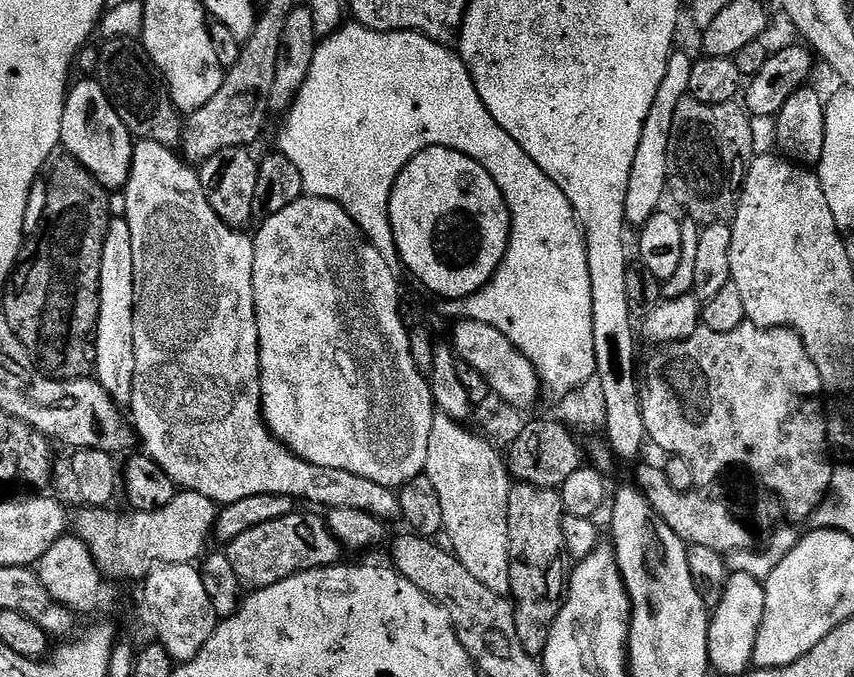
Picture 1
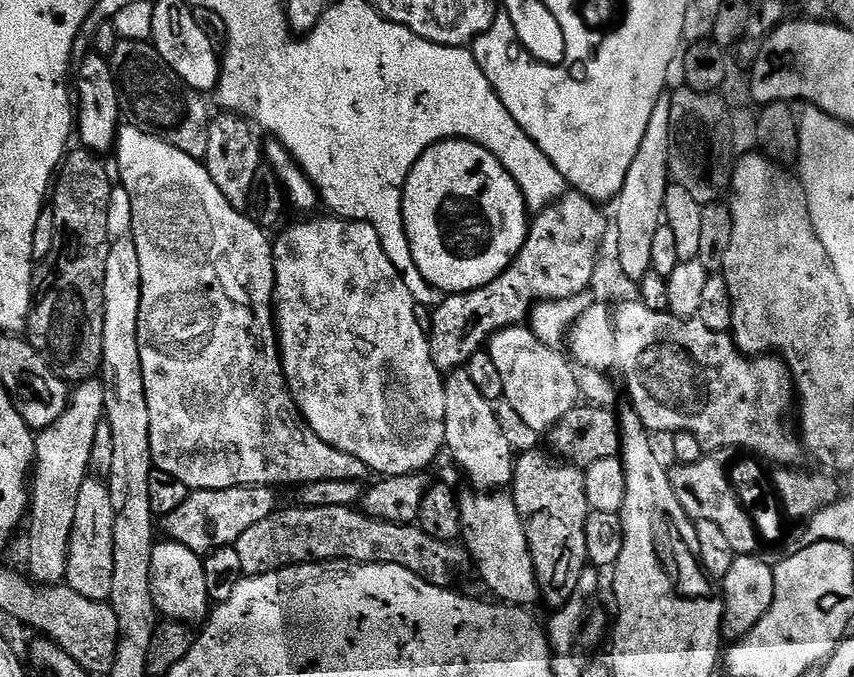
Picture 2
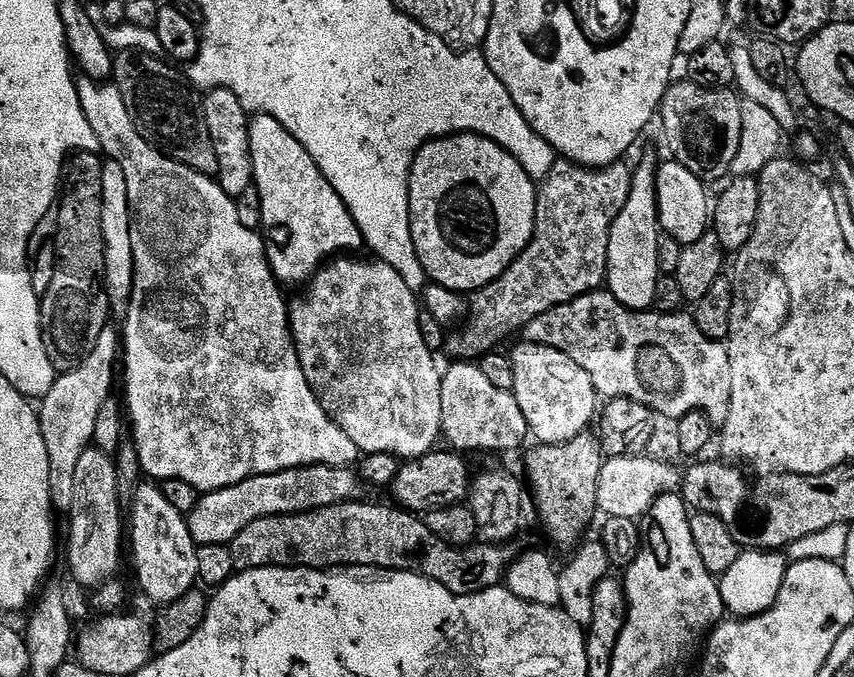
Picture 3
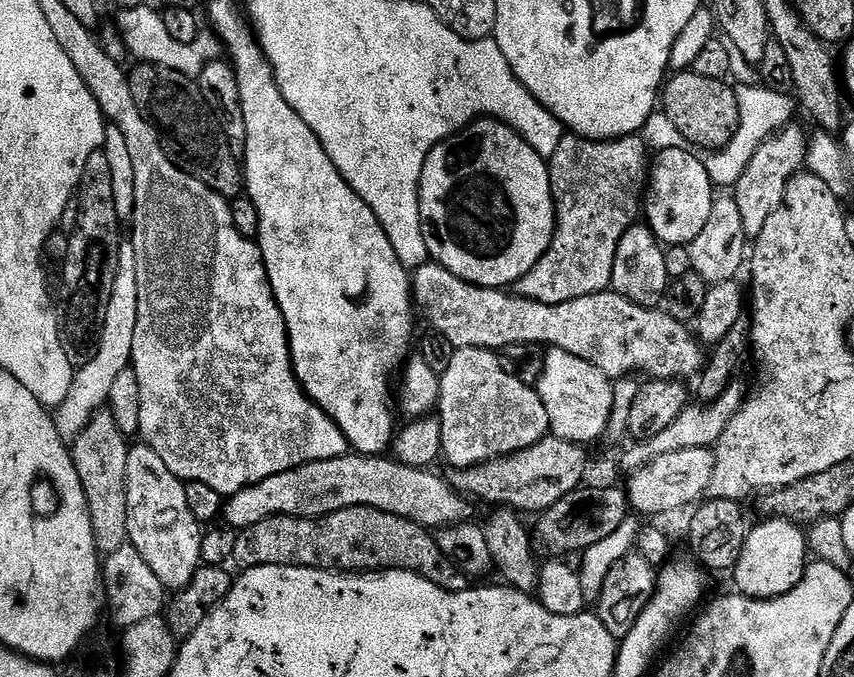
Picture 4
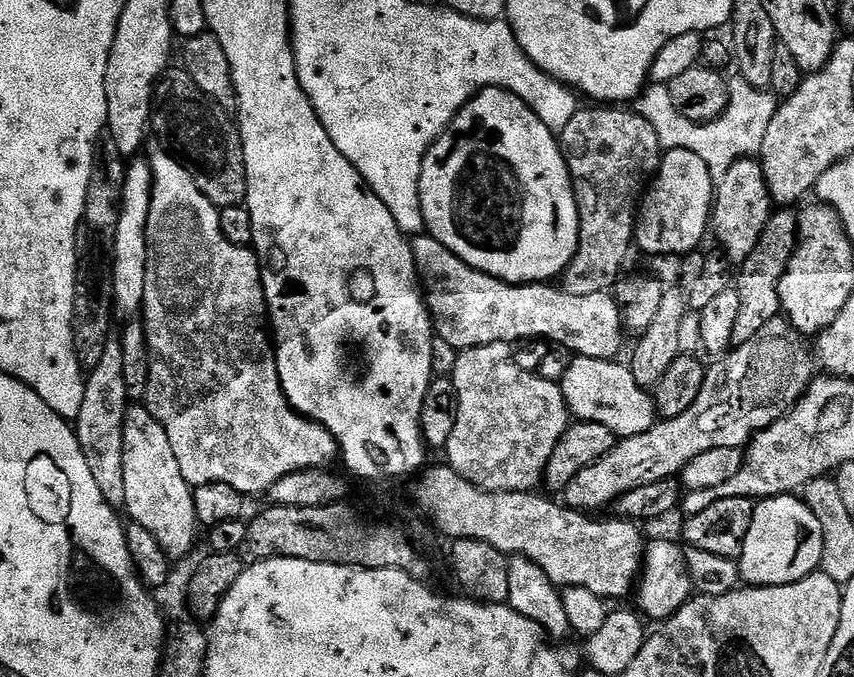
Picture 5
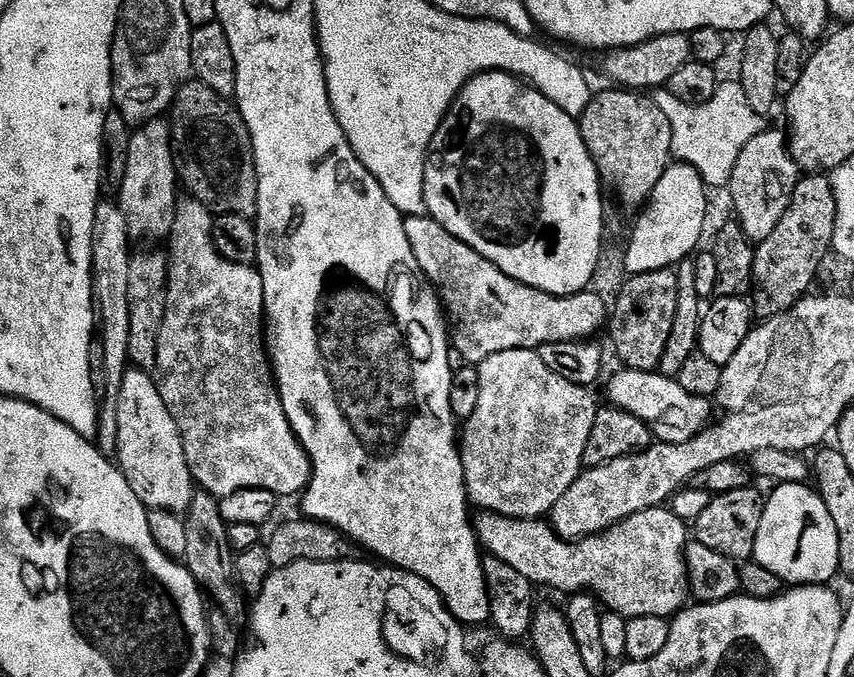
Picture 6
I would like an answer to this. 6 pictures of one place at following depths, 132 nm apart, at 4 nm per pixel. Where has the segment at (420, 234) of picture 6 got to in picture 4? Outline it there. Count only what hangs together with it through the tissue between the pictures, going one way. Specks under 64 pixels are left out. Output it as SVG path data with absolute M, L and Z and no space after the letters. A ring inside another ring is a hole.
M435 262L415 269L410 279L415 307L424 311L437 334L453 349L501 350L507 344L546 344L593 363L611 378L645 372L652 380L695 377L706 360L685 321L675 320L666 310L636 305L611 290L561 305L544 305L498 288L471 284Z

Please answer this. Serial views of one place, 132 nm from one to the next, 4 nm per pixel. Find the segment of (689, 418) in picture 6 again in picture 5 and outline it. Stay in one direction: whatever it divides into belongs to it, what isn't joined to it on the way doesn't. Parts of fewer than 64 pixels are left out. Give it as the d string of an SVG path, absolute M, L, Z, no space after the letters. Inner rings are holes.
M576 356L569 361L567 372L560 381L560 385L563 390L563 397L566 398L569 413L577 421L596 422L599 425L606 426L612 432L614 432L618 440L636 437L638 434L645 433L646 430L652 429L654 424L656 423L655 401L653 400L653 397L649 394L649 391L647 389L643 389L638 386L638 384L634 379L631 367L629 365L626 365L625 363L624 365L620 363L621 361L618 360L613 361L613 360L586 358L585 356Z

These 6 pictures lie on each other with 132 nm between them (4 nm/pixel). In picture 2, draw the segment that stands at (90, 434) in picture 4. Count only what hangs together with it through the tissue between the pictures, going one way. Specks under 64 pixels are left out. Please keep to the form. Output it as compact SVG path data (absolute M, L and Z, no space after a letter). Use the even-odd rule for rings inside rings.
M89 478L78 490L78 506L74 510L74 526L68 546L67 587L82 598L107 601L114 586L114 514L110 510L110 490L100 478Z

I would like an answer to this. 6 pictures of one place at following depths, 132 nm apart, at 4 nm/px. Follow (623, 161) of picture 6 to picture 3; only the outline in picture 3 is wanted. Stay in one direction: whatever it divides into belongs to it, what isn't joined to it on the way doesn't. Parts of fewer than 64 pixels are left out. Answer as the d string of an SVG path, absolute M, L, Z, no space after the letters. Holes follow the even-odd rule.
M557 159L555 168L544 177L536 193L536 225L526 250L522 250L520 257L493 284L487 284L471 297L468 325L449 338L448 348L456 358L475 361L480 358L476 356L490 351L495 344L502 343L511 332L516 332L519 328L520 331L527 329L535 317L605 287L608 279L610 230L614 218L622 214L626 198L630 198L632 174L633 169L627 168L624 162L607 164L605 168L585 168L570 160Z

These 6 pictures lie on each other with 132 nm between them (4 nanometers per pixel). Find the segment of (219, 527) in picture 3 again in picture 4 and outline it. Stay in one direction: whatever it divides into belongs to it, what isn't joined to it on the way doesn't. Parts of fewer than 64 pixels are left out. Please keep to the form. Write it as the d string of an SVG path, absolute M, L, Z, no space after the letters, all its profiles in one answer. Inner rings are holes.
M349 454L310 462L301 468L294 468L290 472L283 472L257 484L251 484L241 492L235 492L233 496L227 497L223 505L222 520L227 527L241 530L283 512L294 516L324 516L334 511L346 510L347 507L373 507L374 510L400 515L429 530L439 530L471 521L473 516L470 505L472 504L469 498L457 493L447 479L443 475L439 476L436 470L406 466L384 454L379 456Z

